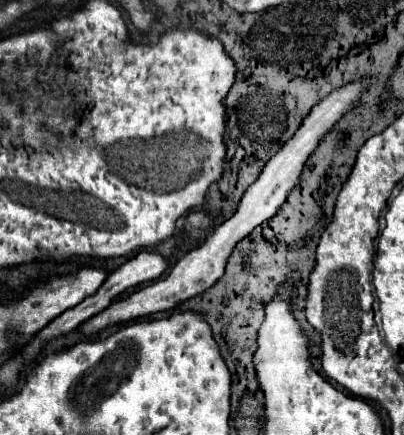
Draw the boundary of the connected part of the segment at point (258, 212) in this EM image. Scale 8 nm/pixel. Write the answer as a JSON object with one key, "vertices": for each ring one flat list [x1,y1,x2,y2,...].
{"vertices":[[354,81,354,83,346,85,346,87,336,89,328,97,324,97,310,111,310,115,304,119,304,123,296,131,296,135,272,157,272,161,266,163,262,175,258,177,258,181,254,185,248,187,248,193,244,193,244,197,242,197,242,201,238,205,238,211,228,221,224,221,222,225,218,225,214,229,214,233,198,249,192,249,186,255,182,255,178,259,178,263,174,265,174,269,170,271,168,277,164,277,164,279,160,279,160,281,156,281,156,283,152,283,152,285,148,285,148,287,144,287,144,289,128,295,122,301,114,301,108,309,104,309,102,313,94,315,90,321,86,321,84,325,80,325,80,329,84,333,92,333,92,331,100,331,100,329,104,329,108,325,114,325,114,323,138,319,138,317,152,315,152,313,158,313,158,311,170,311,178,303,182,303,186,299,192,299,192,297,204,293,206,289,210,289,224,275,226,259,230,257,234,245,240,239,244,239,254,227,258,227,260,223,268,221,278,211,278,207,286,201,288,193,298,185,298,179,300,179,300,173,302,173,302,167,304,167,306,159,314,153,314,149,318,147,320,139,338,123,338,119,348,109,352,109,352,105,360,99,360,93,362,91,364,91,364,85,360,81]]}

